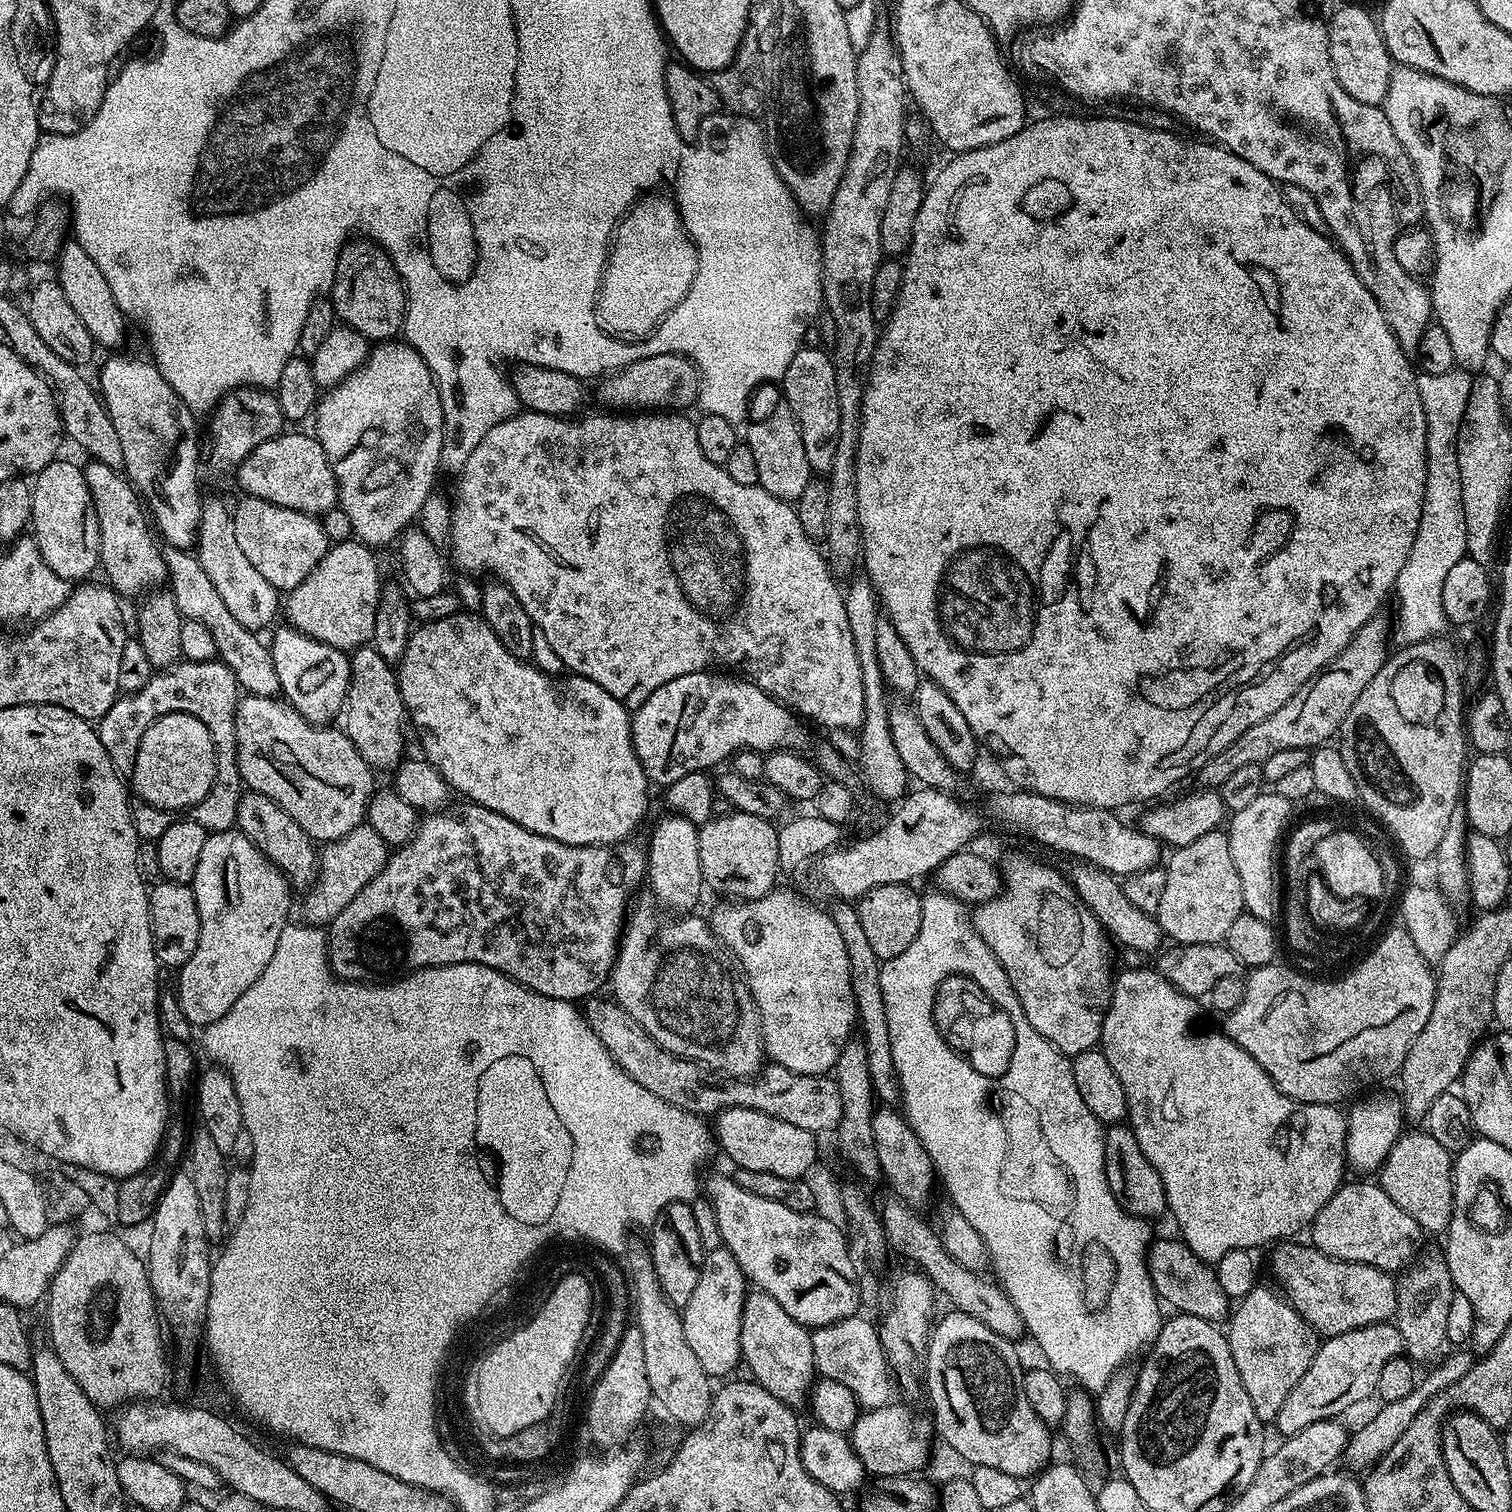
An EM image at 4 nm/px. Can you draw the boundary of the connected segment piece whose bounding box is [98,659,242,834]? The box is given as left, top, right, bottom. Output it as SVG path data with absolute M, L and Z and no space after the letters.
M219 659L177 662L167 670L153 674L142 690L121 695L116 699L114 706L110 706L110 710L106 710L106 714L98 721L100 741L113 764L131 766L135 762L139 743L142 742L147 728L160 716L171 712L185 712L200 719L215 737L217 776L213 788L205 796L208 804L198 802L191 809L190 816L193 820L204 820L204 831L209 834L227 832L235 825L238 802L242 795L242 781L236 761L236 741L233 739L236 734L236 705L240 703L241 695L242 689L236 680L235 672L220 663Z

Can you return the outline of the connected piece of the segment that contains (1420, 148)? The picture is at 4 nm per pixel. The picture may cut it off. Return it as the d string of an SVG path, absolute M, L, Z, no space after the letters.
M1400 66L1393 71L1390 78L1390 90L1382 105L1384 113L1390 114L1390 126L1394 126L1394 134L1402 138L1402 146L1410 162L1416 167L1416 176L1420 179L1420 191L1423 197L1438 199L1446 184L1446 175L1444 176L1446 161L1442 159L1440 148L1432 141L1431 135L1428 135L1423 127L1420 126L1420 129L1412 122L1412 116L1416 114L1422 118L1434 112L1436 103L1453 110L1467 110L1469 113L1476 113L1493 107L1494 100L1491 96L1479 96L1468 92L1457 84L1451 84L1437 76L1419 72L1416 68Z

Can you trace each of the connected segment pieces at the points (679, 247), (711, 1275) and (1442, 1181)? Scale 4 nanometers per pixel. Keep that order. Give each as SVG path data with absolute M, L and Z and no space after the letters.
M648 194L637 200L617 224L610 241L608 263L604 265L600 295L596 297L596 314L601 328L617 338L644 338L655 332L668 313L674 310L674 306L682 302L698 270L696 248L684 228L680 209L668 196L656 195L660 194Z
M722 1246L705 1255L704 1262L700 1265L698 1286L694 1289L690 1302L686 1302L682 1309L682 1315L686 1342L710 1378L731 1377L736 1363L741 1363L742 1310L749 1291L750 1285L744 1277L742 1266L738 1266L738 1258L734 1258L728 1248Z
M1405 1131L1394 1142L1388 1157L1378 1169L1378 1183L1425 1233L1447 1233L1452 1217L1453 1153L1427 1132Z

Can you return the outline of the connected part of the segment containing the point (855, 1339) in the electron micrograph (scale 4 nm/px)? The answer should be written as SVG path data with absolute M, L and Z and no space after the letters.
M863 1314L848 1316L815 1329L812 1332L812 1345L817 1373L825 1380L842 1382L842 1386L854 1394L861 1409L883 1408L893 1399L894 1380L882 1350L879 1327L873 1321L871 1324Z

